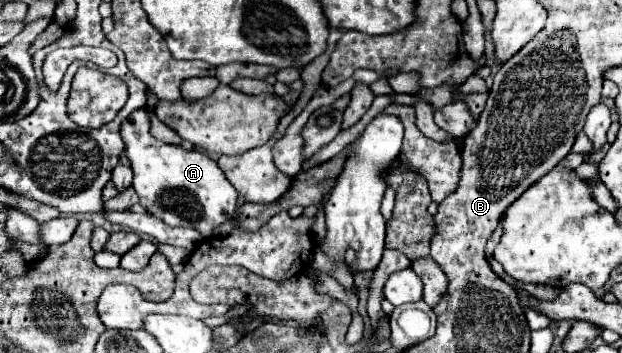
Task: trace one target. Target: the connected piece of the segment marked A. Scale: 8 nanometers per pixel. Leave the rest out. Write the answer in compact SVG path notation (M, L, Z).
M146 107L132 111L128 115L128 119L122 123L120 127L120 135L126 147L126 155L130 159L132 171L134 171L134 181L132 187L138 193L138 203L154 217L162 219L166 225L170 227L192 227L196 229L202 237L212 237L212 231L226 223L234 211L236 211L236 191L234 187L228 183L228 179L224 177L224 173L220 171L220 167L216 165L214 159L210 159L206 153L202 151L186 151L180 145L170 145L170 143L162 143L160 139L150 135L150 111Z

